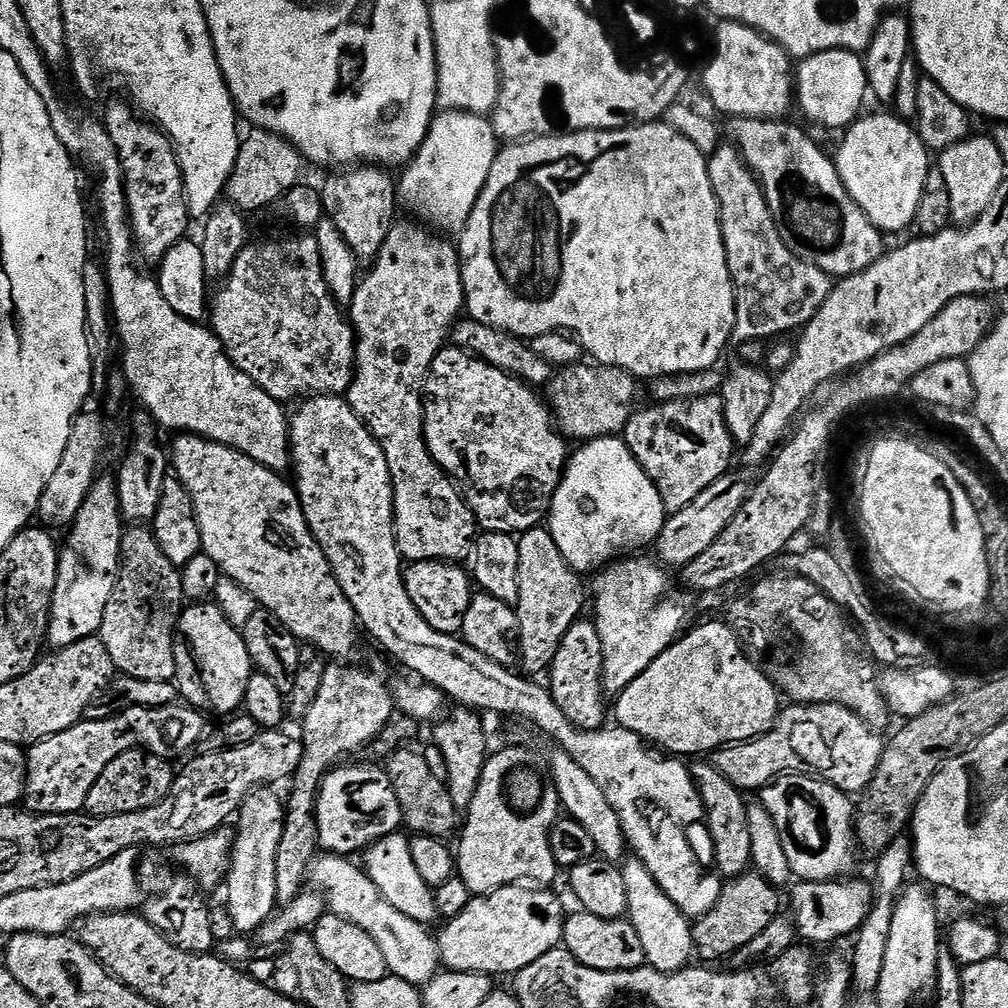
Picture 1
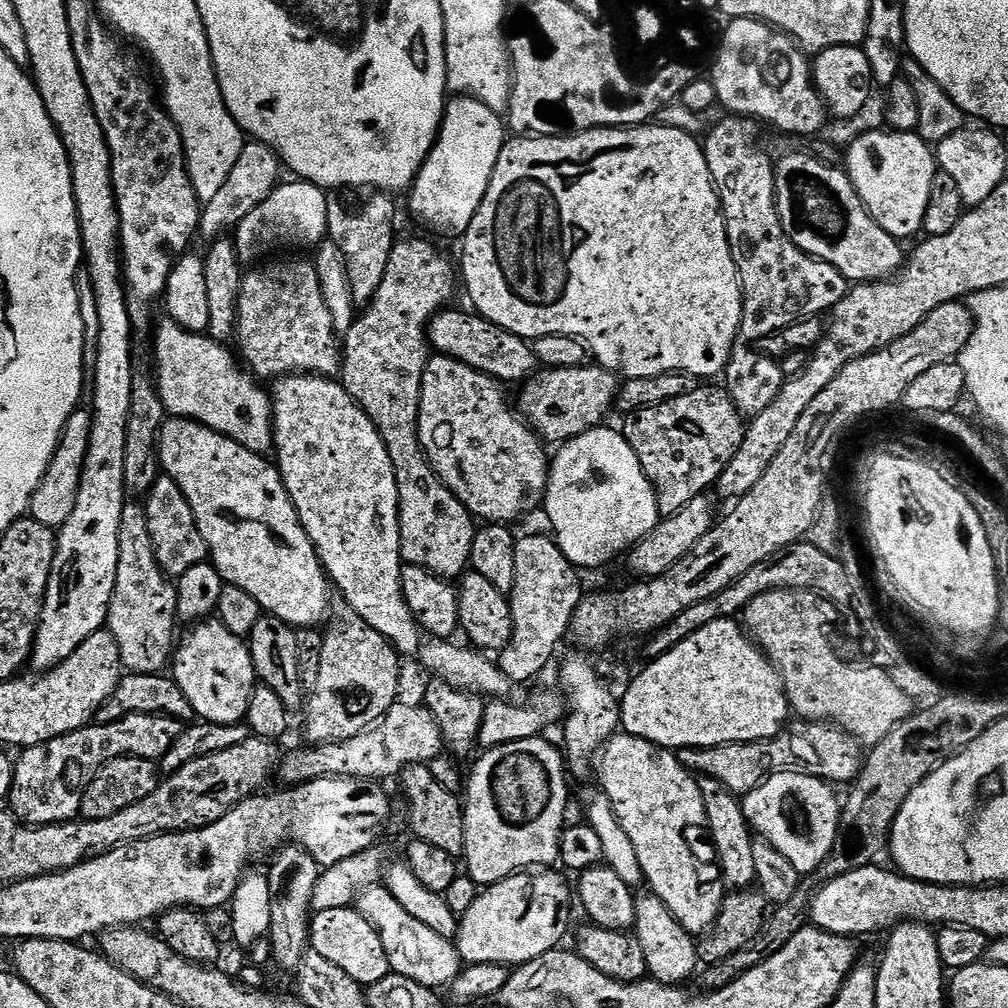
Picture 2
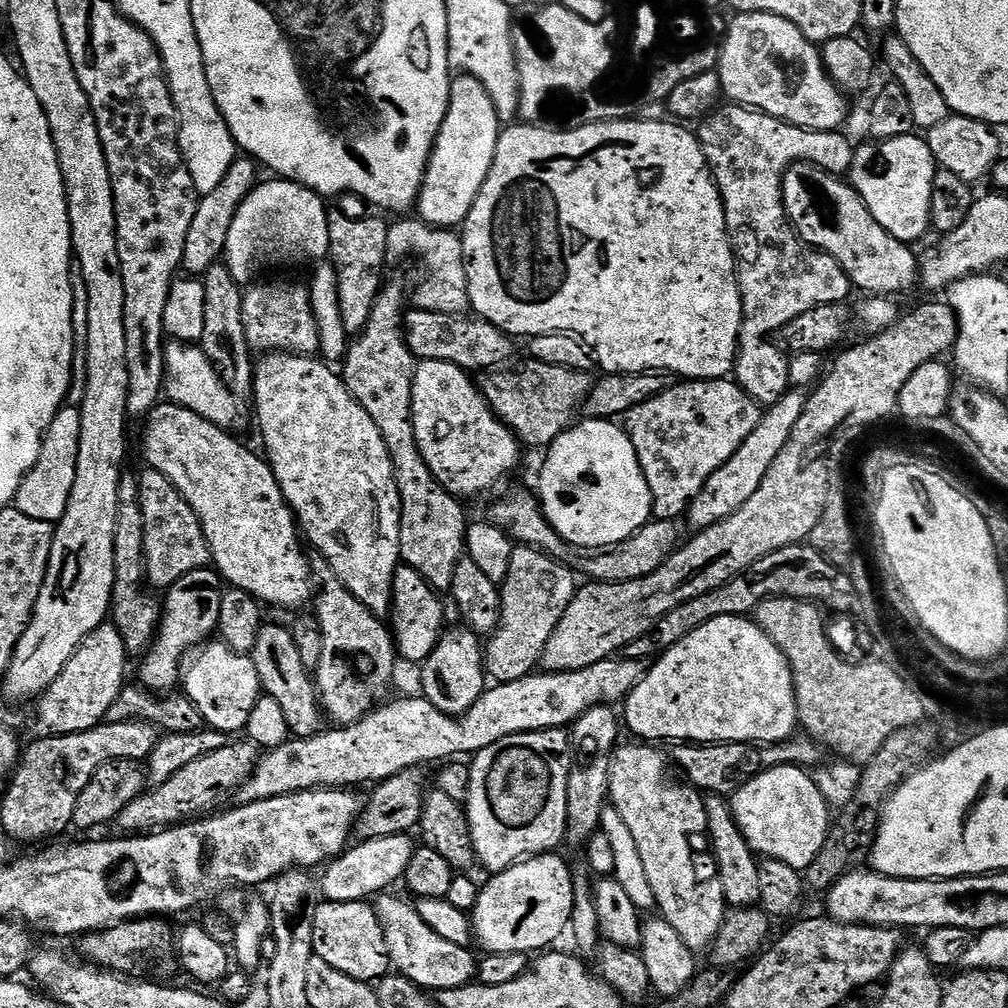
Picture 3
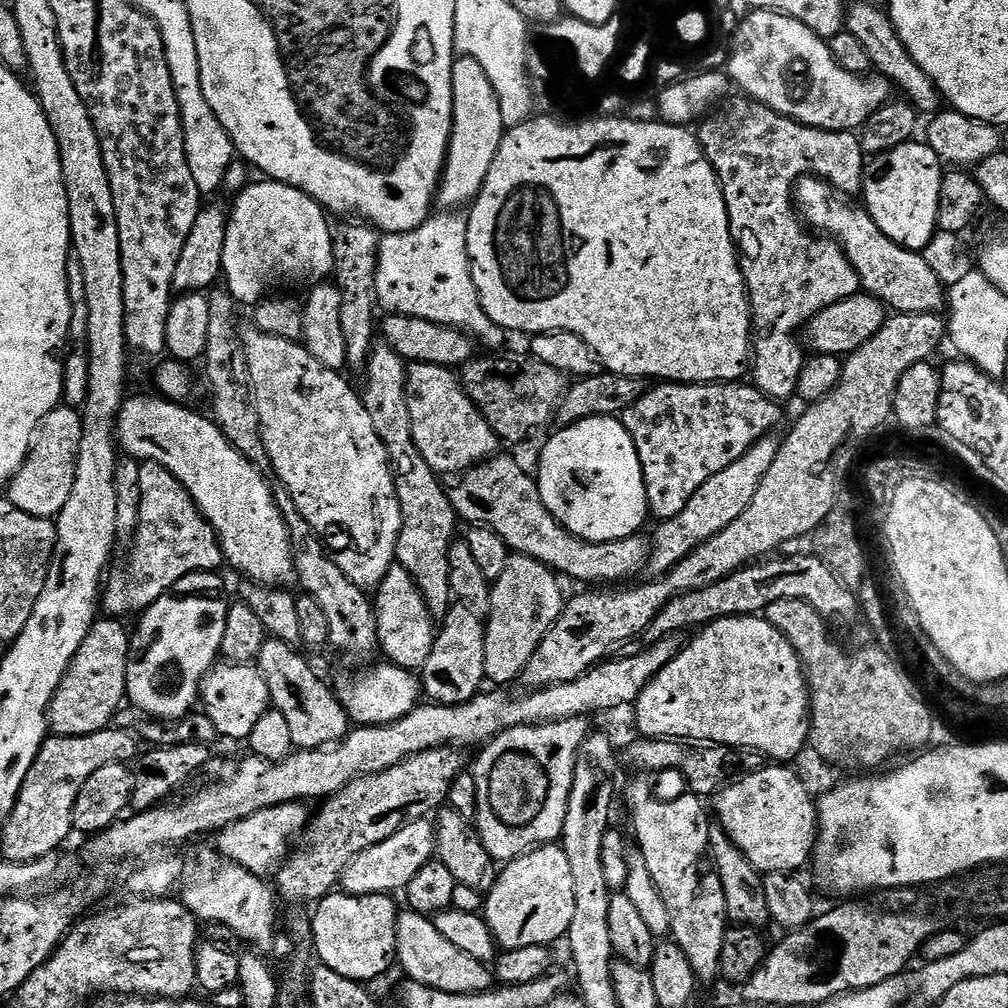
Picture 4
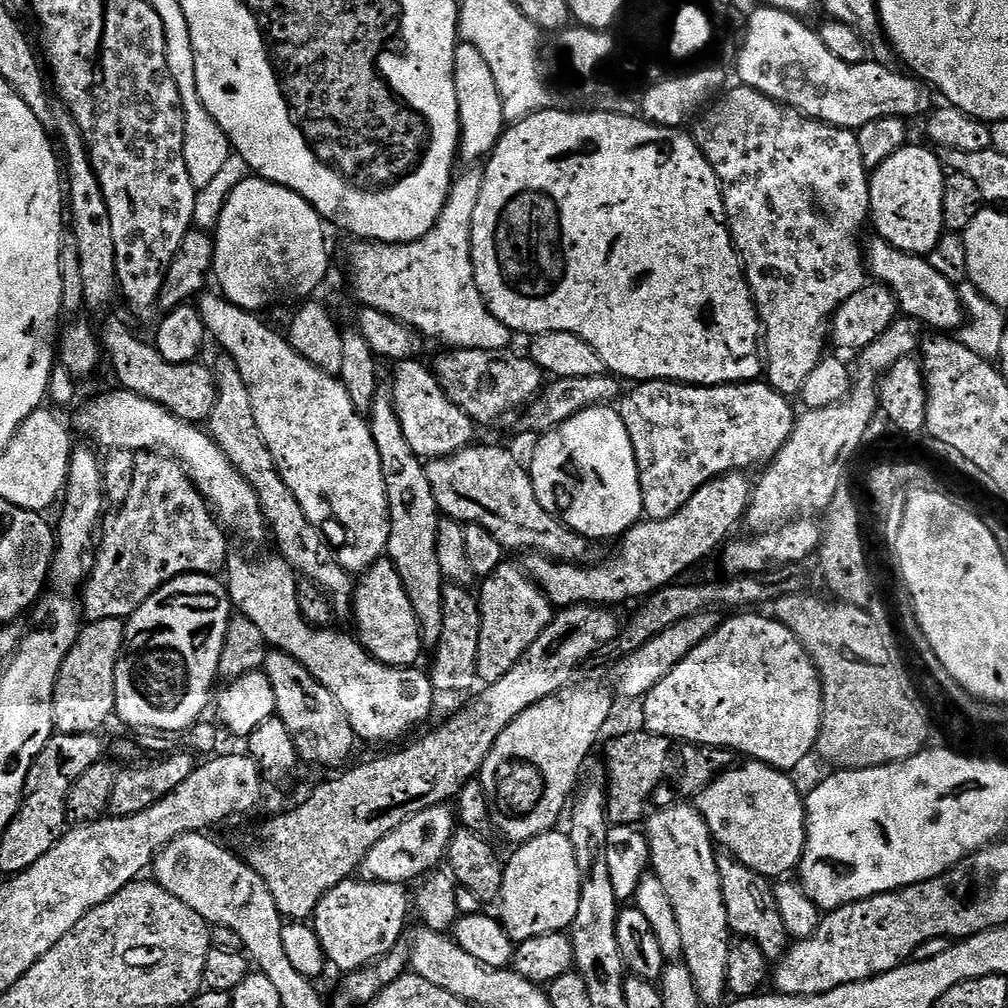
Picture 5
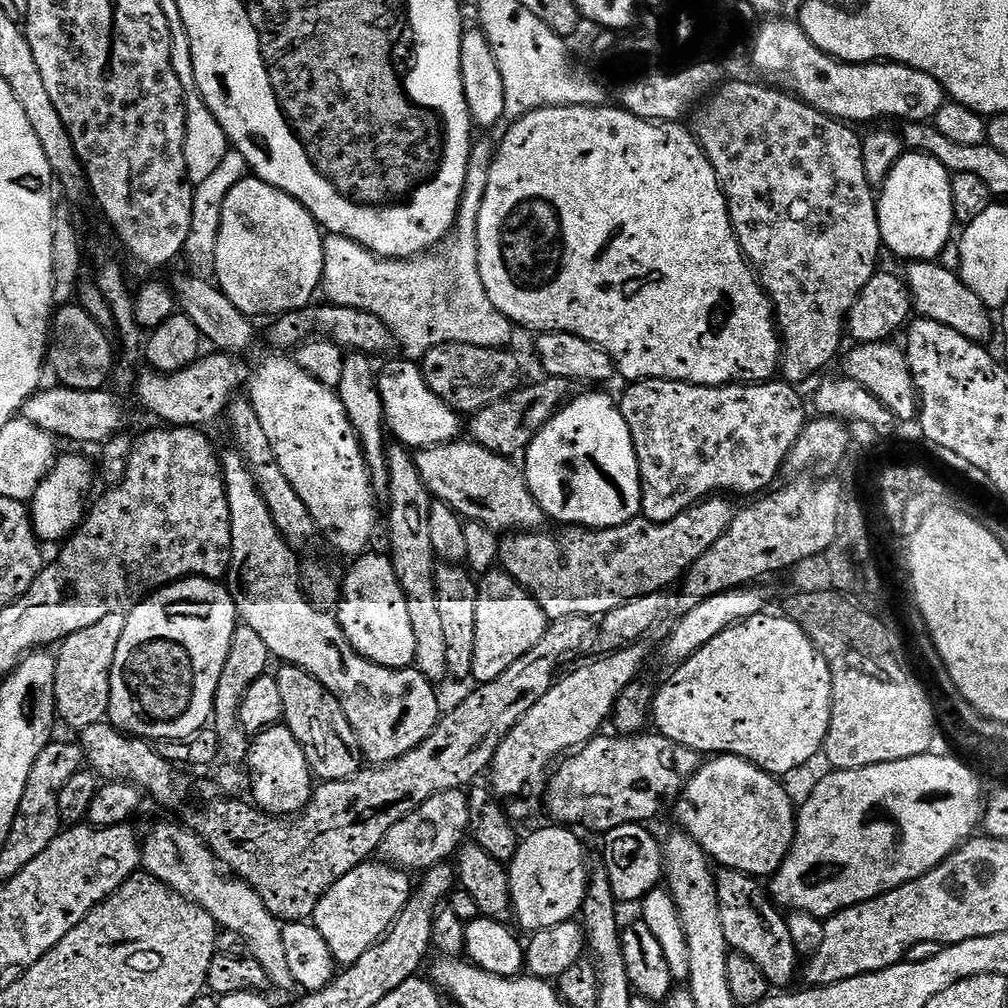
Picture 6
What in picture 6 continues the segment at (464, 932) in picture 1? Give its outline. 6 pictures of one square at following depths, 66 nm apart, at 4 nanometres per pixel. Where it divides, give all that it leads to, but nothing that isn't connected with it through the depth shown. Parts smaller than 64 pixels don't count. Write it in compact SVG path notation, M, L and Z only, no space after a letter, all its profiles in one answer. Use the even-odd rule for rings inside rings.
M551 827L525 835L520 841L520 849L507 865L514 920L528 934L573 919L583 909L588 889L590 864L584 861L583 842L572 833L575 831L571 827Z

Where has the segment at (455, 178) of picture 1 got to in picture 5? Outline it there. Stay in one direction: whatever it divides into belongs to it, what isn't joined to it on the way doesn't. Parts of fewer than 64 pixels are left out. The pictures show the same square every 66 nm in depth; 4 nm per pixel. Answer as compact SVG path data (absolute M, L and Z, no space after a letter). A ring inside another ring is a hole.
M461 43L457 47L454 58L454 84L460 110L459 159L472 160L468 162L483 161L504 135L506 121L502 114L502 98L498 94L498 82L494 80L494 70L490 68L490 62L486 62L486 58L475 43Z

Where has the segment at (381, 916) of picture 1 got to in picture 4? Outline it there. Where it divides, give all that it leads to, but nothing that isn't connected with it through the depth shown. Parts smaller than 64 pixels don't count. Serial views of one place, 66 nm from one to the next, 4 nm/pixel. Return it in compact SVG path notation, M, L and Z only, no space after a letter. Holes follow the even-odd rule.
M404 910L396 918L396 955L398 964L404 967L404 976L417 980L434 990L446 990L454 994L463 992L487 992L493 987L494 976L483 960L470 958L458 946L438 934L435 923L420 912Z

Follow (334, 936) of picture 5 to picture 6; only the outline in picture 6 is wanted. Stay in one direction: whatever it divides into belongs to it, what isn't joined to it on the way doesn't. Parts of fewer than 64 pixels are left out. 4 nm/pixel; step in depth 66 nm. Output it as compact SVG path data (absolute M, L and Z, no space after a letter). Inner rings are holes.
M387 862L376 863L359 864L350 874L338 878L338 882L326 890L310 918L326 940L337 965L358 962L366 950L380 943L414 891L413 881L408 881L409 873L405 869Z

